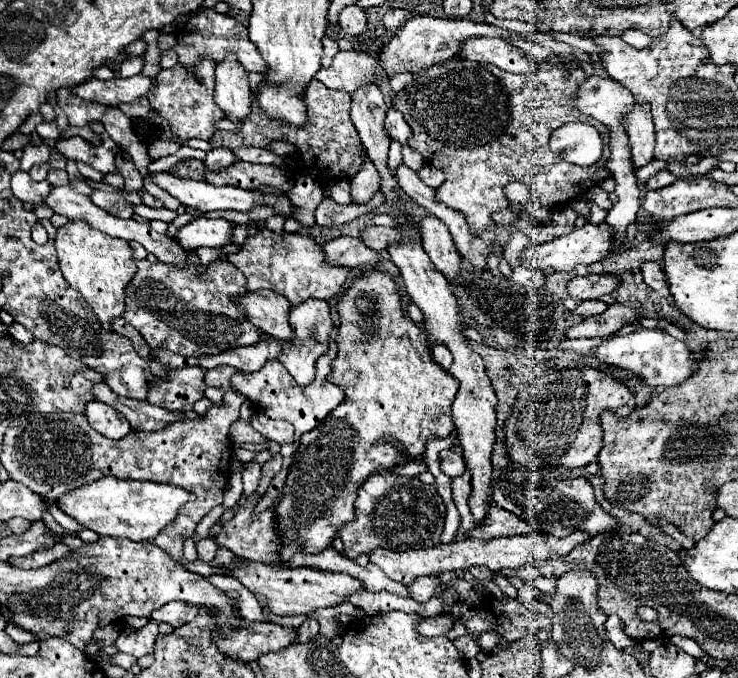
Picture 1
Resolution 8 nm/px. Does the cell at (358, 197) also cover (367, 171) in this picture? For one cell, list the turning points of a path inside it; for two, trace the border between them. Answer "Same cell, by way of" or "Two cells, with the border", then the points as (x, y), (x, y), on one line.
Same cell, by way of (362, 184)

